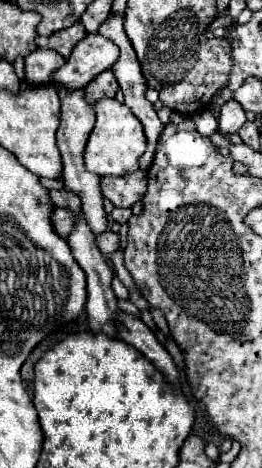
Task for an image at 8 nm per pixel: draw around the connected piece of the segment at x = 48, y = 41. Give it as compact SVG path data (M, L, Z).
M76 21L74 25L66 27L66 29L58 31L58 33L52 33L50 37L44 37L42 43L40 43L40 47L48 47L48 49L54 47L54 51L58 51L56 47L60 47L58 53L60 53L62 57L70 57L74 45L76 45L80 39L84 39L84 37L86 37L86 31L82 31L82 23Z

